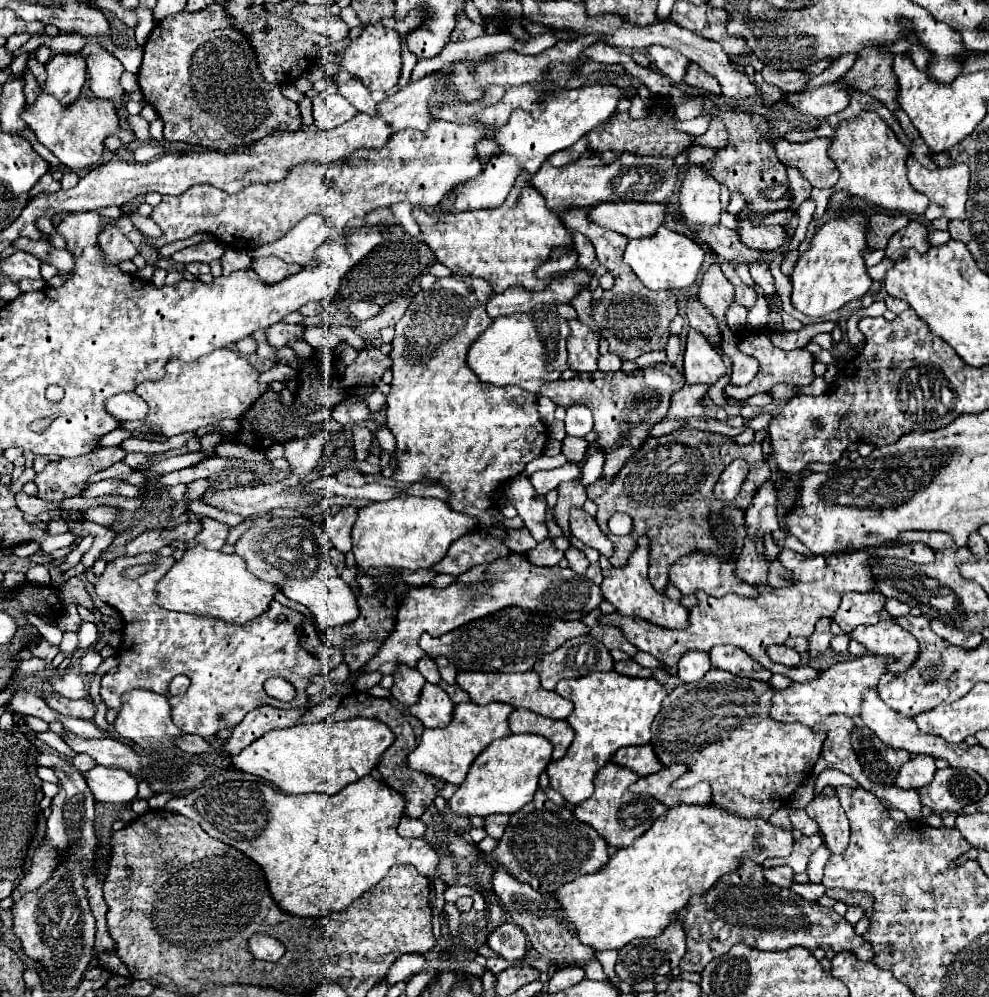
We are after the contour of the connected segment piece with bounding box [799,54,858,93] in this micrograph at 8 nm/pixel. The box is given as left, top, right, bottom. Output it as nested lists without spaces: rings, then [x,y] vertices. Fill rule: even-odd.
[[[844,54],[840,60],[836,60],[836,62],[834,62],[828,70],[824,70],[820,76],[814,76],[814,78],[810,80],[810,84],[807,84],[799,93],[812,88],[812,86],[820,86],[820,84],[824,84],[824,82],[832,82],[832,80],[842,78],[842,76],[854,66],[854,60],[856,60],[856,58],[858,58],[856,54]]]

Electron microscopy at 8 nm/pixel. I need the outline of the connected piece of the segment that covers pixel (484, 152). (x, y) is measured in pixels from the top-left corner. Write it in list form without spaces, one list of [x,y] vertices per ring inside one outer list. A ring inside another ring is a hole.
[[[484,138],[484,142],[478,142],[478,154],[480,154],[480,162],[488,162],[488,158],[492,158],[492,154],[496,152],[496,142]]]

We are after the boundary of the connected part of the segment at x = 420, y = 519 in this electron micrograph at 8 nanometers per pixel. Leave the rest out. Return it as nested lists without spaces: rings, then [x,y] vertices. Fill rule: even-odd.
[[[402,496],[386,502],[372,502],[358,508],[358,516],[352,526],[352,552],[362,570],[432,568],[446,556],[450,544],[464,536],[472,526],[476,526],[474,518],[448,510],[448,504],[438,498]]]

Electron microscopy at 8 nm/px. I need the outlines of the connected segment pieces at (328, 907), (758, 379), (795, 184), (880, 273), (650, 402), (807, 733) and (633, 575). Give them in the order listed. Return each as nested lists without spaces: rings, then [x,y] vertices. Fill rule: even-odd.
[[[372,776],[360,778],[334,796],[288,796],[262,780],[224,782],[172,798],[164,810],[198,822],[206,834],[254,860],[266,874],[274,902],[292,916],[320,918],[342,912],[376,886],[394,864],[412,864],[430,880],[433,934],[437,942],[441,937],[439,918],[446,884],[436,876],[438,854],[422,838],[398,836],[396,826],[404,814],[404,798]]]
[[[742,328],[738,332],[738,350],[742,354],[754,356],[760,366],[758,366],[758,374],[754,376],[754,380],[750,384],[746,384],[746,386],[726,386],[724,394],[728,398],[746,400],[754,394],[770,392],[780,382],[788,382],[788,384],[794,384],[794,386],[808,386],[814,380],[814,372],[812,372],[814,358],[812,358],[812,354],[804,348],[796,348],[796,350],[790,350],[790,352],[784,352],[784,350],[776,348],[770,342],[770,330],[768,328]]]
[[[786,166],[786,172],[788,172],[788,182],[790,182],[790,188],[792,190],[792,204],[790,204],[790,210],[798,210],[798,206],[810,198],[810,192],[812,192],[812,186],[810,182],[800,174],[798,168],[794,166]]]
[[[884,258],[880,264],[876,264],[876,266],[868,268],[868,274],[870,274],[870,278],[872,278],[872,280],[882,282],[882,280],[884,280],[884,272],[886,272],[888,268],[890,268],[890,260],[888,260],[888,258]]]
[[[654,364],[636,374],[624,374],[624,372],[578,374],[572,380],[556,380],[556,382],[550,382],[548,386],[542,386],[540,394],[548,396],[554,404],[560,404],[560,406],[584,404],[592,410],[594,430],[604,434],[604,436],[600,436],[600,444],[602,444],[600,450],[608,454],[602,474],[604,474],[604,478],[614,478],[616,470],[620,470],[620,466],[624,464],[624,458],[628,458],[628,454],[632,454],[632,450],[636,450],[636,446],[640,442],[644,442],[644,438],[648,438],[648,430],[652,430],[652,426],[664,418],[664,414],[670,408],[672,392],[682,388],[684,384],[686,384],[684,376],[676,370],[676,366]],[[638,422],[644,422],[642,430],[640,430]],[[624,430],[628,430],[628,434],[624,434]]]
[[[712,668],[700,682],[676,686],[666,700],[662,710],[652,722],[652,740],[650,746],[656,752],[656,758],[662,766],[684,764],[686,772],[672,784],[678,790],[692,788],[696,782],[706,780],[712,786],[712,796],[718,806],[724,806],[728,812],[736,812],[744,818],[762,816],[764,820],[782,806],[774,806],[774,800],[786,802],[794,790],[806,782],[812,774],[812,768],[818,760],[824,734],[812,734],[812,728],[796,724],[780,724],[768,718],[770,698],[774,688],[766,682],[756,682],[750,678],[734,676],[724,670]]]
[[[640,536],[636,540],[636,548],[630,554],[626,566],[604,570],[604,582],[600,586],[602,594],[624,616],[636,616],[636,618],[654,622],[656,626],[662,626],[662,628],[678,628],[680,630],[680,628],[688,626],[688,610],[680,602],[670,600],[666,594],[658,592],[650,584],[650,580],[648,580],[648,552],[650,552],[650,538]]]

